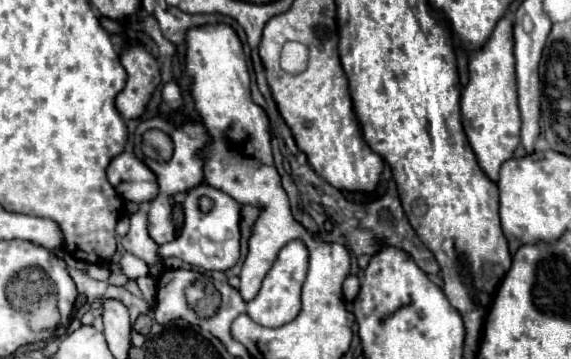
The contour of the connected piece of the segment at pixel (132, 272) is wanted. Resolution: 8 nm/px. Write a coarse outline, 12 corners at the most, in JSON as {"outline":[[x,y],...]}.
{"outline":[[123,254],[121,270],[129,280],[147,276],[147,266],[139,258]]}

